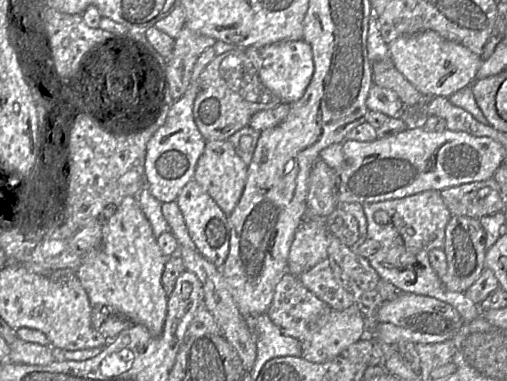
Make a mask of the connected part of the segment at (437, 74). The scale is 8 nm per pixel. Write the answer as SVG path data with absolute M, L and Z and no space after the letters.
M432 30L403 36L389 43L388 56L396 69L425 97L449 97L470 86L483 61L480 55Z

